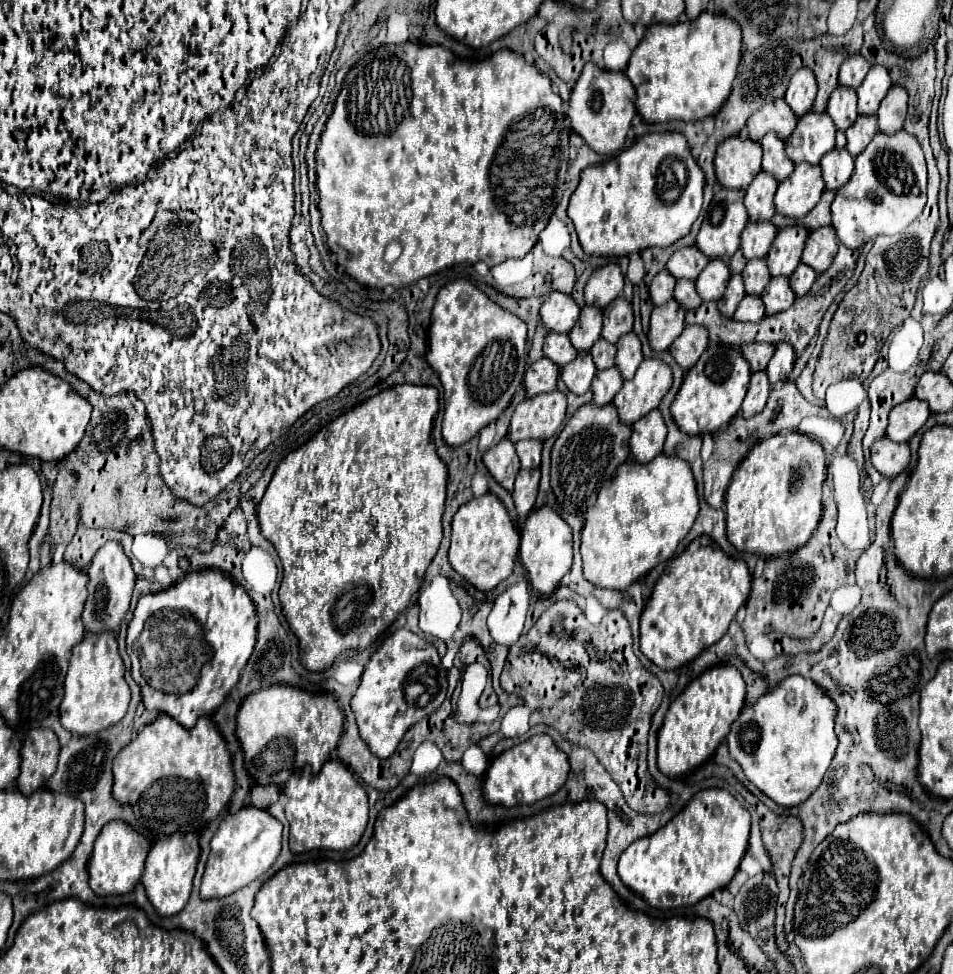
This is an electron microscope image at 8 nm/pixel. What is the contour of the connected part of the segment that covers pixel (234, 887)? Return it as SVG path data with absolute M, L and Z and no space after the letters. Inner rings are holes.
M254 805L228 815L210 841L210 857L202 877L202 899L222 899L264 875L282 847L282 823Z

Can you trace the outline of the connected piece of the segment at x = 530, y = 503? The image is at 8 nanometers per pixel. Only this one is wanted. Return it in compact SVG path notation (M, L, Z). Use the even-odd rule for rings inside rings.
M522 469L518 473L514 493L512 493L518 515L528 515L532 511L538 495L538 481L540 481L540 469L534 469L534 471Z

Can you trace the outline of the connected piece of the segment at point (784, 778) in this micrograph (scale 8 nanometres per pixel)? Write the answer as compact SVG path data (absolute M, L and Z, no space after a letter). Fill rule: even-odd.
M790 675L736 719L726 739L730 757L740 763L744 775L772 801L782 807L800 805L820 785L834 757L838 745L834 717L834 701L816 683L802 675Z

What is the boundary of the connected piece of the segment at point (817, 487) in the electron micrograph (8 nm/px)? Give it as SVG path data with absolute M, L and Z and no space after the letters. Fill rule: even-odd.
M778 433L752 447L726 491L726 537L738 551L776 557L800 549L822 515L826 457L822 445L802 433Z

